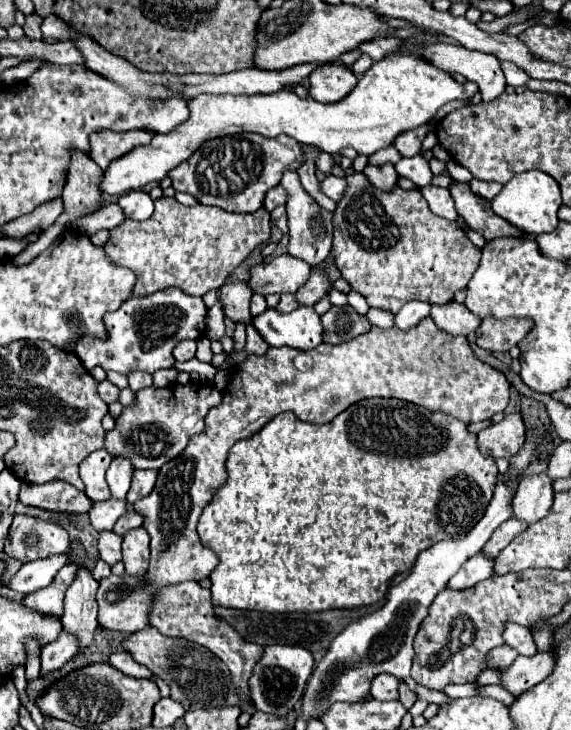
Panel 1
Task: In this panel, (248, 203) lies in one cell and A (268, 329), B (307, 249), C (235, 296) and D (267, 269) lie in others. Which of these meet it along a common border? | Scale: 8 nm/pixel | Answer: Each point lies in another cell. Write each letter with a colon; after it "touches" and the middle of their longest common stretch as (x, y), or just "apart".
A: apart
B: touches (285, 172)
C: apart
D: apart

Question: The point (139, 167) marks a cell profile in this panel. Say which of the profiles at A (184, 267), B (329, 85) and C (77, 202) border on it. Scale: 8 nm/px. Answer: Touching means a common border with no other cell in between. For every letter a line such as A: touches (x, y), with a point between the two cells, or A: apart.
A: apart
B: touches (337, 100)
C: touches (99, 182)

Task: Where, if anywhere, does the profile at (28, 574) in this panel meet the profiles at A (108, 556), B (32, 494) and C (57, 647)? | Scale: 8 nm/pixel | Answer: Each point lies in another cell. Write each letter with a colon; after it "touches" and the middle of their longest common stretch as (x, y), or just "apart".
A: apart
B: apart
C: apart

